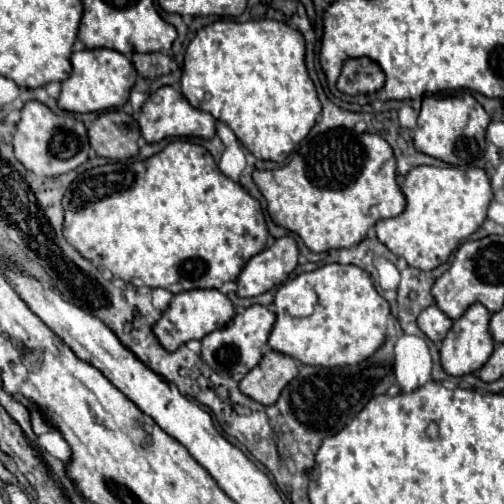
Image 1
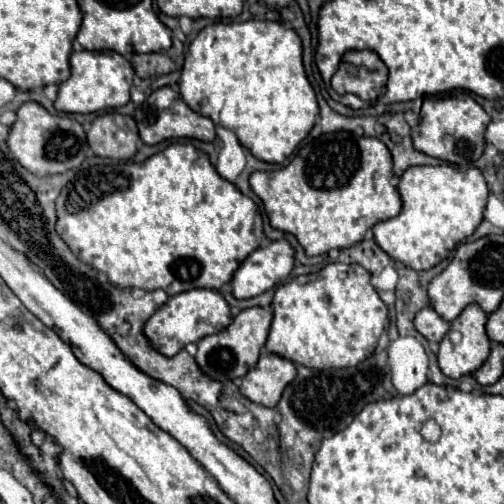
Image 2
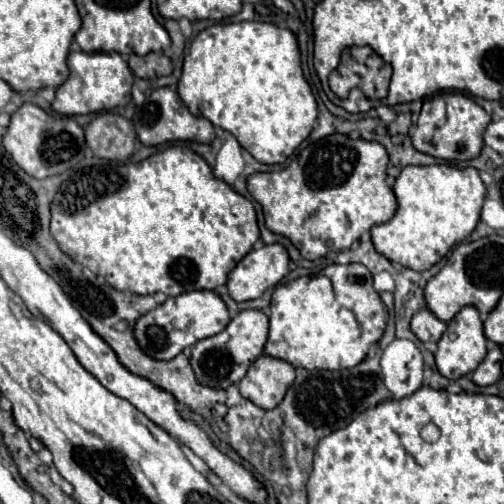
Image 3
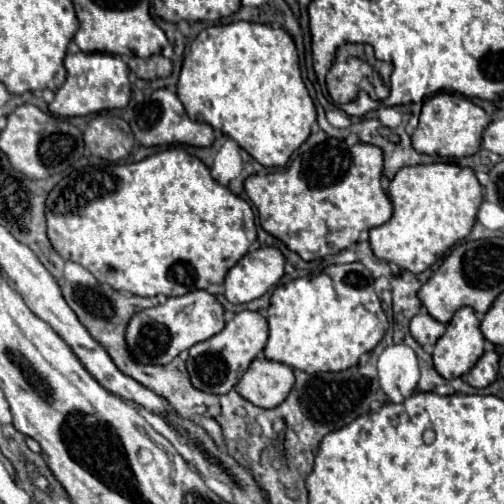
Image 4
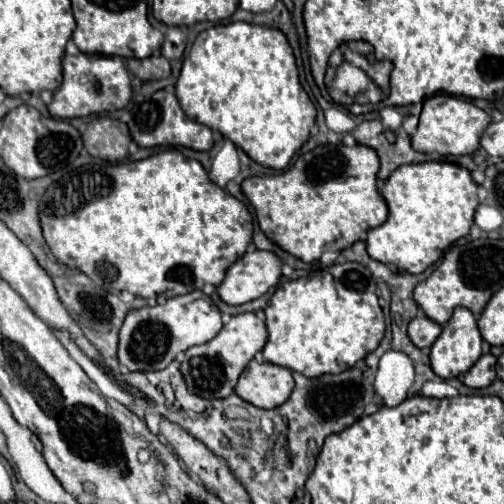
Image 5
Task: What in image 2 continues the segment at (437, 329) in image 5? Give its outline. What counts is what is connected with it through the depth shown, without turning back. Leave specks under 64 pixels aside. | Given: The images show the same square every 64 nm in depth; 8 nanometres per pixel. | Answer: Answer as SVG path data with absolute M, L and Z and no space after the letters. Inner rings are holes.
M422 308L416 318L414 318L414 326L416 330L428 340L428 342L440 342L444 338L444 334L448 332L450 324L446 320L442 320L434 308Z

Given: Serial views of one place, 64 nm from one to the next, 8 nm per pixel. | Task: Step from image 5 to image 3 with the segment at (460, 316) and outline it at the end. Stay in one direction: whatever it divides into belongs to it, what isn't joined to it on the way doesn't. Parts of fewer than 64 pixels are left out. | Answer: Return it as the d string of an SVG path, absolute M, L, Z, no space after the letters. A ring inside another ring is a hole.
M464 306L448 324L448 330L438 342L438 350L434 354L436 358L436 368L440 370L442 376L448 380L456 380L460 376L466 376L476 370L480 360L486 356L486 336L482 332L482 320L480 314L476 314L476 308Z

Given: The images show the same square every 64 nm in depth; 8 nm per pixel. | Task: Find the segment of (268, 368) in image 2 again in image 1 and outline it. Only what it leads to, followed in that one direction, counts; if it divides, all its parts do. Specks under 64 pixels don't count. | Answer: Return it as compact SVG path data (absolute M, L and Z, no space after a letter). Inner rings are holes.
M268 350L260 364L252 368L240 382L240 392L246 394L248 398L260 402L260 404L274 404L282 392L282 388L294 380L298 374L298 366L294 358ZM274 354L274 366L272 366L272 356Z

